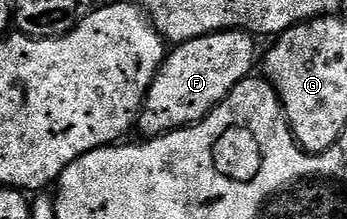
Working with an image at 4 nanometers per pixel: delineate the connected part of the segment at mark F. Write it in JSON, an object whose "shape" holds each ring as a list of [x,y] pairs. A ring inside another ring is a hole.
{"shape":[[[223,29],[220,33],[209,33],[208,35],[204,35],[203,37],[197,37],[196,39],[192,39],[191,41],[181,42],[177,47],[171,48],[169,52],[167,52],[165,61],[162,62],[161,67],[158,68],[158,74],[154,76],[152,79],[152,83],[150,84],[150,90],[146,92],[146,98],[144,99],[144,103],[142,104],[142,112],[136,122],[137,128],[140,130],[143,129],[145,136],[147,138],[152,138],[159,136],[164,133],[170,132],[172,129],[184,129],[187,125],[195,125],[198,121],[202,121],[206,118],[208,114],[215,107],[220,104],[220,102],[227,97],[227,95],[233,91],[234,88],[238,84],[243,81],[245,77],[251,76],[255,72],[256,69],[256,57],[254,61],[254,41],[255,38],[251,36],[249,32],[239,31],[236,29]]]}

